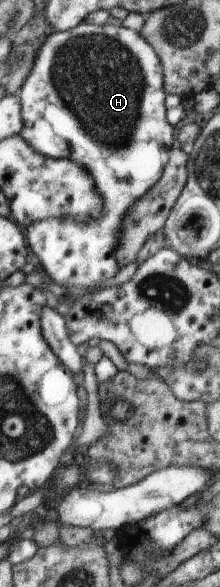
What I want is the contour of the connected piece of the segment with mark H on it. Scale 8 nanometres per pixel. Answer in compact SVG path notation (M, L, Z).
M81 22L77 27L74 27L73 29L67 30L67 31L53 31L51 32L41 44L41 47L39 48L39 51L37 52L37 57L33 60L33 65L30 67L29 73L27 74L27 77L25 78L25 81L22 83L21 89L18 91L18 96L20 97L20 104L21 104L21 115L23 120L23 127L19 134L21 134L21 137L29 144L31 144L31 147L39 153L42 153L45 155L45 157L50 157L53 159L70 159L71 161L74 161L75 163L78 163L78 165L81 165L81 167L84 167L91 175L97 190L97 193L101 195L101 197L104 199L104 214L98 219L93 220L89 224L78 224L71 218L47 218L46 220L41 220L40 222L32 223L31 226L28 228L25 228L23 231L25 233L26 240L29 241L28 247L30 247L35 253L35 255L38 257L40 261L40 267L46 271L47 277L51 279L52 285L55 288L58 288L58 286L63 287L61 290L64 291L65 285L75 285L78 287L91 287L92 285L99 285L104 281L107 281L110 277L113 277L121 268L120 265L117 263L117 260L115 259L115 248L117 247L117 244L120 242L120 227L122 226L122 221L124 220L124 213L128 210L128 207L135 201L138 200L143 194L146 194L148 192L148 189L150 187L153 187L154 183L157 183L157 180L161 177L163 168L165 167L165 164L168 162L170 149L173 147L173 145L176 144L176 134L177 134L177 127L173 127L168 122L167 116L166 116L166 91L164 88L164 71L162 63L160 62L159 56L155 53L155 50L145 41L145 38L140 34L135 32L134 30L131 30L130 28L125 28L122 25L109 25L103 24L103 25L97 25L97 24L91 24L89 22Z

